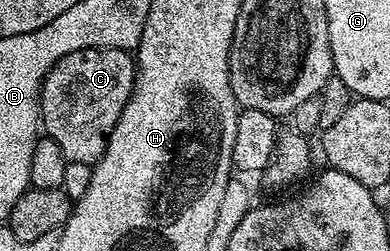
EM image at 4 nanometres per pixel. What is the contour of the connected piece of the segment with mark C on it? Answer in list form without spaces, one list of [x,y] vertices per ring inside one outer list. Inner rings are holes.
[[[83,48],[74,50],[48,71],[40,87],[40,119],[47,139],[62,146],[62,154],[68,162],[95,165],[106,150],[108,135],[114,130],[122,110],[132,93],[136,81],[135,59],[123,48]]]

